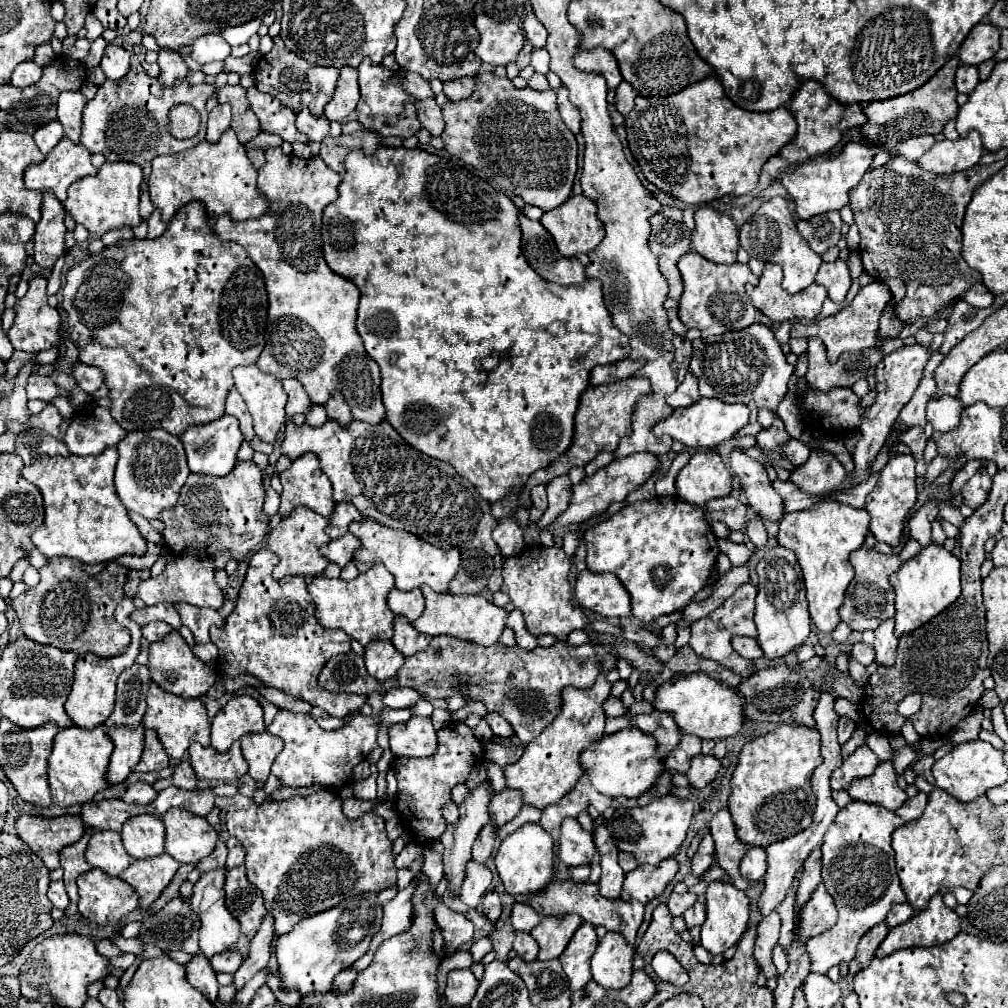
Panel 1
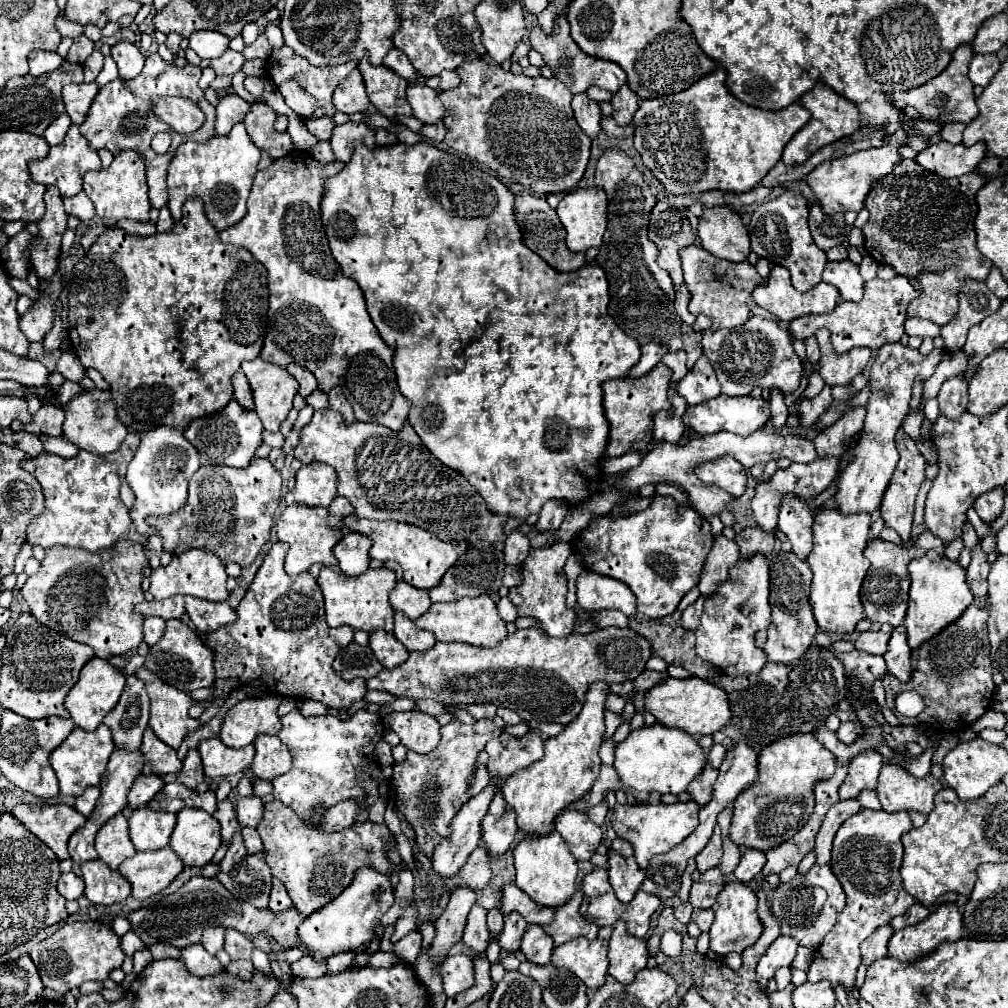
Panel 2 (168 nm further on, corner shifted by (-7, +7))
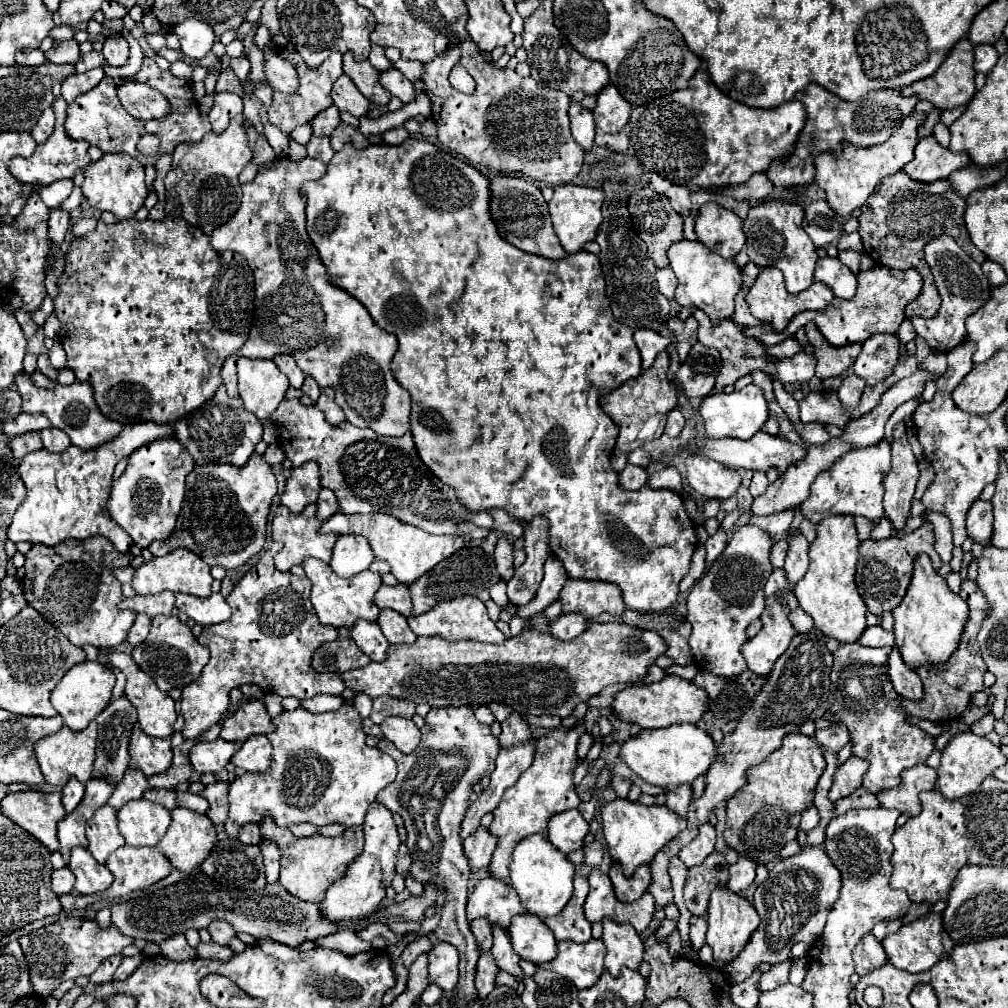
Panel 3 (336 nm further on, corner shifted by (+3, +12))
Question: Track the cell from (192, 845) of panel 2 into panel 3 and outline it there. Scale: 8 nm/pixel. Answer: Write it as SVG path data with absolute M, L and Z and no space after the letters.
M178 807L172 811L172 823L160 841L162 853L178 871L192 871L200 865L216 843L212 821L192 809Z

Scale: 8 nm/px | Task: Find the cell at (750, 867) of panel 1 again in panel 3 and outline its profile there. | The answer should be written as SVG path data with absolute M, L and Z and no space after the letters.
M738 857L734 865L730 865L730 879L728 879L728 889L734 893L742 893L752 881L754 881L754 871L756 863L748 857Z

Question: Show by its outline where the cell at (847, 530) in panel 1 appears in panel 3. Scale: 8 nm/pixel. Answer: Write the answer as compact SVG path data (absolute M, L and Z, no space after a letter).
M852 515L826 517L816 525L816 539L810 543L810 567L806 575L796 583L796 597L800 607L814 619L814 625L826 635L840 643L854 643L860 631L866 629L866 605L858 595L854 573L858 565L858 545L856 525Z

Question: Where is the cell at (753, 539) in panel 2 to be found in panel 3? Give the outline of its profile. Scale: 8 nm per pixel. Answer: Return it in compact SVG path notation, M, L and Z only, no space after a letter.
M784 511L784 513L778 513L778 515L768 515L768 517L758 517L758 515L752 515L748 525L756 525L760 529L764 529L772 539L780 537L780 535L786 535L786 531L790 529L790 523L792 523L792 517L794 517L794 511Z

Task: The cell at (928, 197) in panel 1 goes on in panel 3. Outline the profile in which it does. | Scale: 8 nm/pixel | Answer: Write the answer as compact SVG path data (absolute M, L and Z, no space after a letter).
M898 171L894 175L888 175L880 181L880 185L874 189L874 193L868 197L868 201L860 207L858 217L858 233L864 243L864 253L874 259L876 265L884 265L890 269L910 269L914 267L922 279L922 291L920 295L906 307L906 317L936 317L940 309L940 295L934 285L934 277L930 273L930 267L924 259L924 245L930 243L938 235L952 237L964 251L974 257L978 263L984 263L986 257L980 253L966 231L964 225L964 209L966 201L952 189L948 179L932 181L932 183L920 183L908 177L906 171Z

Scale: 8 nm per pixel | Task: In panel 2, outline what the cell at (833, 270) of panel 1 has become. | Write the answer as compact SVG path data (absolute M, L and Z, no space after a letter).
M840 260L840 262L828 262L824 268L824 282L834 284L840 290L842 300L858 302L862 300L862 286L864 280L858 272L858 266L852 264L850 260Z

